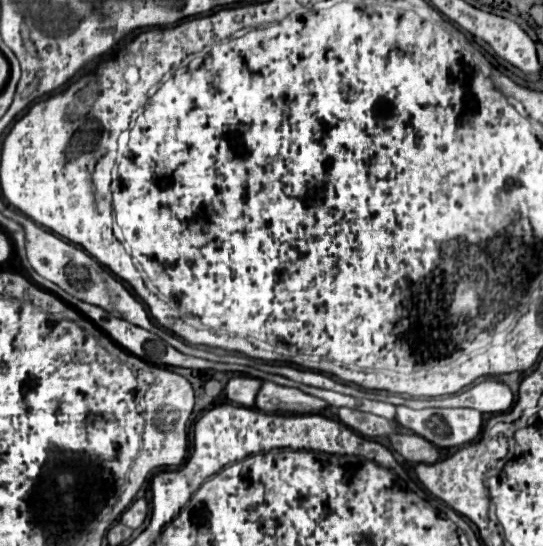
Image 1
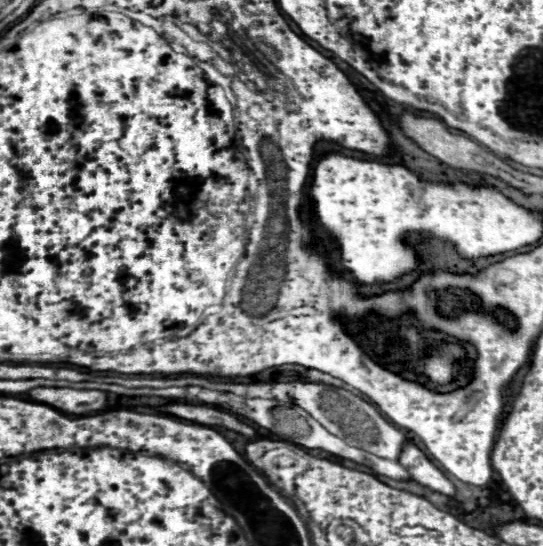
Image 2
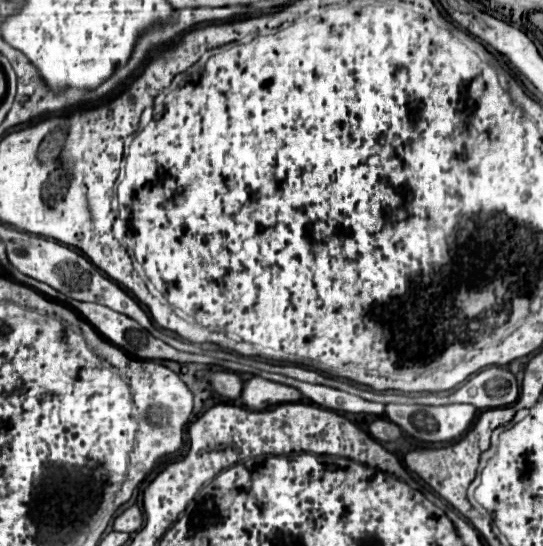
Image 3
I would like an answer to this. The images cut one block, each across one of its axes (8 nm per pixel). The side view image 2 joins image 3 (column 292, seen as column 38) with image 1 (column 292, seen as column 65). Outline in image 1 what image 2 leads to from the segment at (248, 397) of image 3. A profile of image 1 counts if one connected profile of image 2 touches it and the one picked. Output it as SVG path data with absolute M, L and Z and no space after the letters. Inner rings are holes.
M264 382L256 404L258 410L290 410L290 412L318 412L324 410L328 404L316 396L304 394L298 388L286 388L274 382Z

